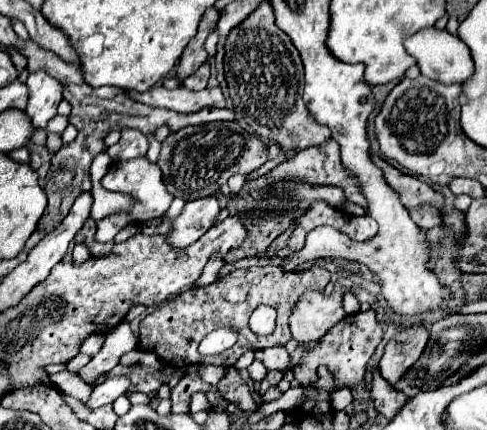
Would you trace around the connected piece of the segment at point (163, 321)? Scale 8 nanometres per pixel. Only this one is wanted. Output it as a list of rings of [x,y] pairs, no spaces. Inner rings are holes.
[[[267,265],[267,267],[249,267],[249,269],[237,269],[233,273],[229,273],[227,277],[211,283],[209,287],[203,287],[203,289],[187,289],[179,295],[175,295],[173,299],[161,303],[153,313],[149,313],[141,325],[139,325],[139,347],[143,351],[155,351],[159,355],[161,361],[165,361],[167,365],[171,367],[189,367],[189,365],[195,365],[195,363],[213,363],[213,365],[223,365],[223,367],[231,367],[235,365],[235,361],[249,349],[257,351],[257,349],[267,349],[267,347],[275,347],[275,345],[287,345],[287,341],[291,339],[291,333],[289,333],[289,325],[287,325],[287,317],[291,315],[291,309],[295,305],[295,301],[301,297],[301,293],[311,287],[311,289],[325,289],[325,285],[329,283],[331,275],[325,267],[319,267],[319,265],[313,265],[311,269],[303,269],[303,271],[297,271],[297,273],[285,273],[281,271],[279,267],[275,265]],[[259,305],[269,305],[273,309],[277,309],[277,325],[275,325],[275,331],[271,335],[265,335],[265,337],[259,337],[255,335],[251,329],[249,329],[249,317],[251,313],[259,307]],[[235,325],[235,329],[239,331],[239,341],[223,351],[219,357],[203,357],[197,347],[201,343],[201,339],[211,333],[213,329],[217,327],[231,327]]]

